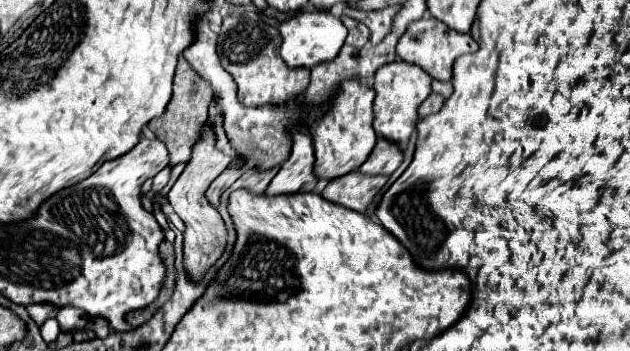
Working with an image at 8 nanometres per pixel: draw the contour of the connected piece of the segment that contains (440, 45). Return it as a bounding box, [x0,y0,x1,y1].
[396,19,478,81]

